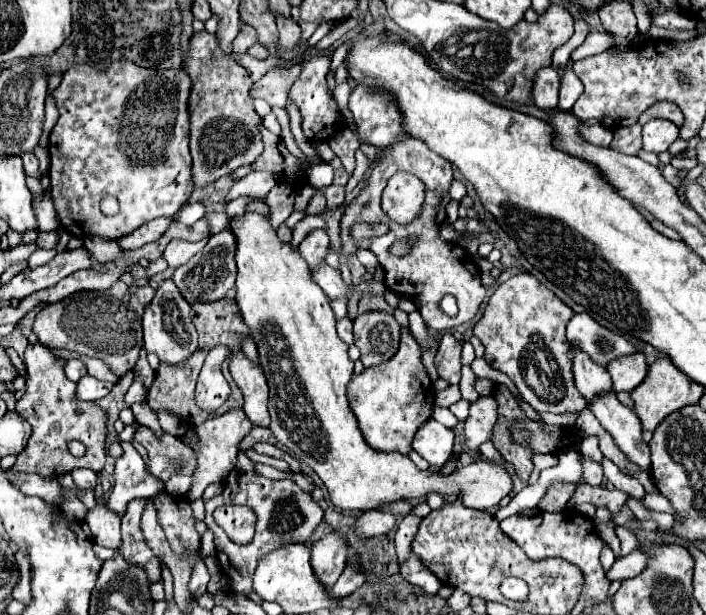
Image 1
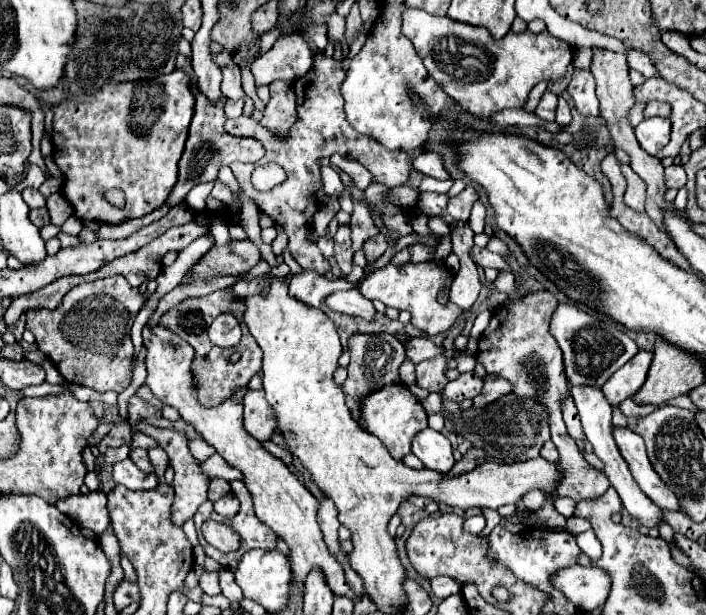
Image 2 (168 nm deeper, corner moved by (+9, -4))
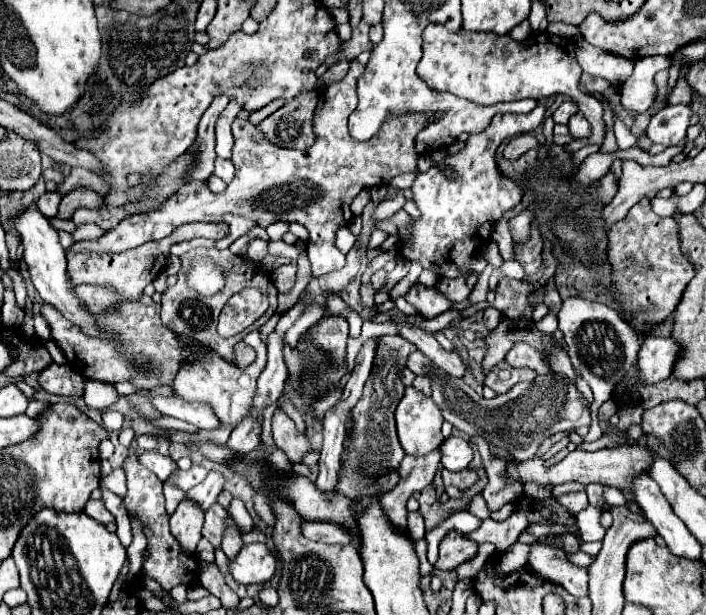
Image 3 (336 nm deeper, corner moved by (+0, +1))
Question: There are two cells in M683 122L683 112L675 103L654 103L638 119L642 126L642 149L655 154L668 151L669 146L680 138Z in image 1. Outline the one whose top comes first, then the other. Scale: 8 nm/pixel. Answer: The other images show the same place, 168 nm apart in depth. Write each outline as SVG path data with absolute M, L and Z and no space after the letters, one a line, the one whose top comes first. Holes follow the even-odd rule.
M659 101L654 103L648 109L641 114L638 119L638 123L643 126L644 123L651 121L651 119L663 118L668 121L672 121L677 127L682 127L684 122L684 115L681 109L669 101Z
M663 118L651 119L642 126L642 149L655 154L668 151L669 146L680 138L680 128Z

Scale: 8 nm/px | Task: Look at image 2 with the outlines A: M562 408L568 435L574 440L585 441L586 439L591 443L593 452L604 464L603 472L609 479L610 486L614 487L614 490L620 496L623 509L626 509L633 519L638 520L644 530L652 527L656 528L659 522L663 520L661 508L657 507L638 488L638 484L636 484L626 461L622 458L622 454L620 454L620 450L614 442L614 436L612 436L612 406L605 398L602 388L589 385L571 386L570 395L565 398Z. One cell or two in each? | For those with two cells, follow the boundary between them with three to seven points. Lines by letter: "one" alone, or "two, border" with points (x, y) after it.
A: two, border (570, 395), (576, 407), (576, 414), (581, 422), (585, 438)

